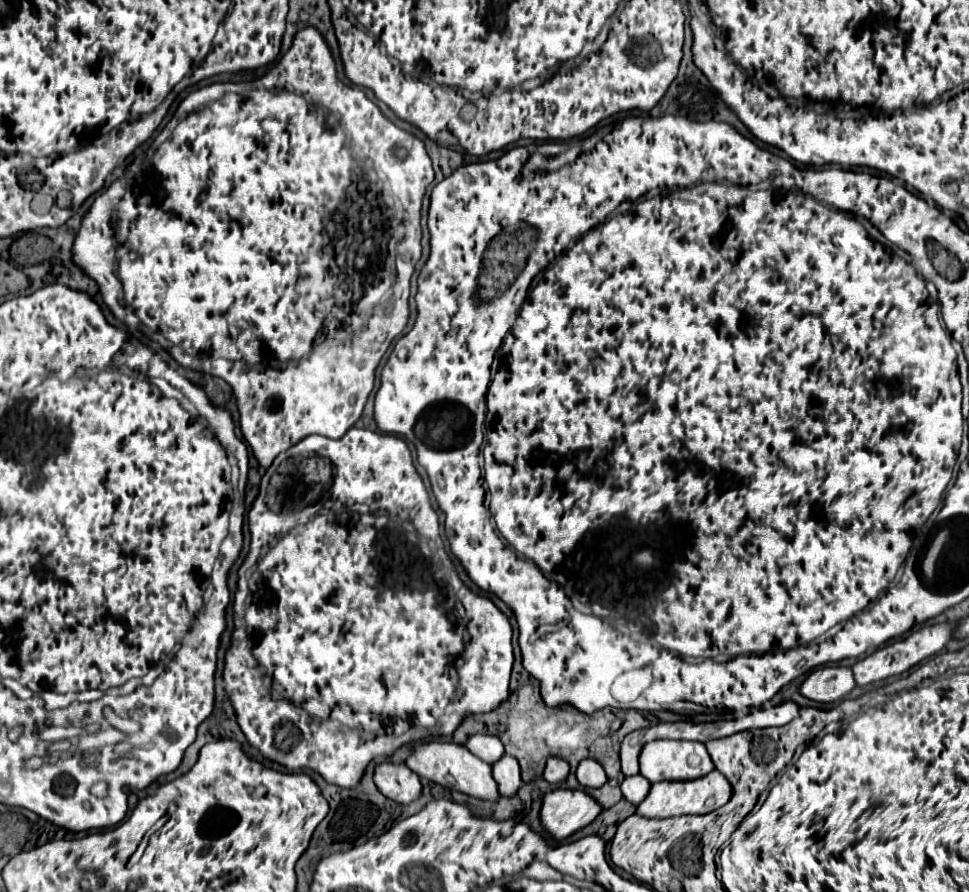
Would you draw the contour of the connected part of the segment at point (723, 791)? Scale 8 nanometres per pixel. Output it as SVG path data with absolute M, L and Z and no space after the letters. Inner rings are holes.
M715 769L713 773L707 773L705 777L693 779L693 781L659 781L651 785L651 791L647 799L637 805L637 815L647 819L667 819L667 817L679 817L679 815L705 815L719 807L723 807L731 799L731 785L729 781Z

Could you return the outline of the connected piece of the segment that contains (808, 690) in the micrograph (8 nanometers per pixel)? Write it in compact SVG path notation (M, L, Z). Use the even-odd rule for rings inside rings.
M849 667L815 669L799 687L803 697L817 703L841 701L851 689L855 689L855 679Z

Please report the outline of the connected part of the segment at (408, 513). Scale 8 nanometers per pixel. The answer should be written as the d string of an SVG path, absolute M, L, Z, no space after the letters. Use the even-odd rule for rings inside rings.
M349 429L341 439L325 439L325 437L321 437L321 435L309 435L307 439L303 439L301 443L297 443L297 445L293 445L293 447L289 447L289 451L285 451L285 453L281 453L275 461L273 461L273 465L267 469L267 473L265 473L265 477L263 477L263 481L261 481L261 493L259 493L259 497L257 497L257 501L252 504L251 508L247 511L247 519L248 519L248 526L249 531L251 534L251 543L250 549L248 554L246 555L241 567L238 570L239 576L245 576L246 571L254 567L258 560L259 560L259 553L261 549L265 549L267 545L267 549L265 549L265 555L263 555L263 559L259 561L259 565L257 565L257 571L255 571L255 575L251 577L251 581L249 581L249 589L251 589L251 603L249 603L249 607L247 607L247 631L249 631L249 635L246 632L246 625L245 621L241 621L239 623L239 627L236 627L232 634L232 642L231 646L227 650L225 655L225 671L223 673L225 690L228 694L229 700L233 703L233 707L235 707L235 711L237 711L237 721L239 721L239 727L243 729L243 733L245 733L245 737L247 737L247 741L249 741L249 745L253 745L253 747L257 747L261 753L263 753L263 757L265 759L269 759L269 761L275 761L275 763L281 763L281 765L285 765L287 769L313 769L313 771L317 771L317 773L321 773L323 775L323 779L327 781L327 783L333 783L333 785L339 785L339 787L345 787L345 789L349 789L349 787L355 787L357 783L359 783L359 779L361 779L361 775L363 775L363 771L365 771L365 767L369 765L369 761L371 759L375 759L375 757L385 757L385 755L389 755L389 753L393 753L397 747L401 747L403 743L409 743L407 739L411 739L411 741L417 741L417 739L423 739L423 737L427 737L431 731L433 731L433 727L437 725L437 729L439 731L433 731L433 733L441 733L441 735L449 735L449 733L453 733L457 729L457 727L463 721L465 715L468 714L478 714L478 713L487 713L487 711L491 711L491 709L497 708L507 697L509 697L509 677L511 677L511 667L513 667L513 647L511 647L511 635L513 635L513 631L511 631L511 625L509 625L509 619L493 605L493 601L491 599L487 599L487 597L483 597L483 595L477 595L477 593L473 593L471 589L467 589L463 583L461 583L461 579L457 577L457 573L455 571L449 571L449 579L447 579L447 583L455 589L455 593L457 593L457 599L463 603L463 607L465 607L465 613L467 613L467 619L469 619L469 623L467 623L467 641L465 641L465 655L463 655L463 665L457 669L457 661L459 661L459 655L461 655L461 651L463 651L463 629L459 629L457 627L457 621L451 617L451 603L455 603L455 597L453 597L453 593L451 593L451 587L447 585L447 583L443 583L443 581L439 581L437 577L435 577L435 569L433 569L433 565L431 565L431 553L425 553L427 549L425 547L429 547L427 543L427 539L431 539L431 541L435 541L437 545L441 545L441 539L439 539L439 525L437 525L437 515L435 515L435 511L431 509L431 503L429 503L429 495L427 495L427 489L425 489L425 485L423 485L423 481L421 481L421 477L419 477L419 473L415 471L415 467L413 467L413 459L411 459L411 451L409 451L409 447L407 447L407 443L403 441L403 439L399 439L399 437L395 437L395 435L383 435L383 433L373 433L373 431L369 431L369 429ZM305 507L317 507L317 513L321 511L321 515L317 515L317 513L311 513L311 509L309 511L305 511ZM277 527L281 527L281 531L275 535L275 529ZM279 667L279 687L275 687L275 689L279 689L279 695L271 695L269 693L269 687L265 685L265 683L271 683L271 679L273 679L273 673L275 673L275 669ZM469 695L473 695L473 697L477 697L477 701L469 701Z

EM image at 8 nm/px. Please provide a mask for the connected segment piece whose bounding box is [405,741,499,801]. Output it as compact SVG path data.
M429 741L429 743L419 743L413 753L405 761L419 777L425 777L433 783L439 783L443 787L461 791L465 795L477 797L477 799L487 799L487 801L497 801L499 791L497 783L491 777L491 765L475 757L471 751L467 751L463 745L447 743L447 741Z

